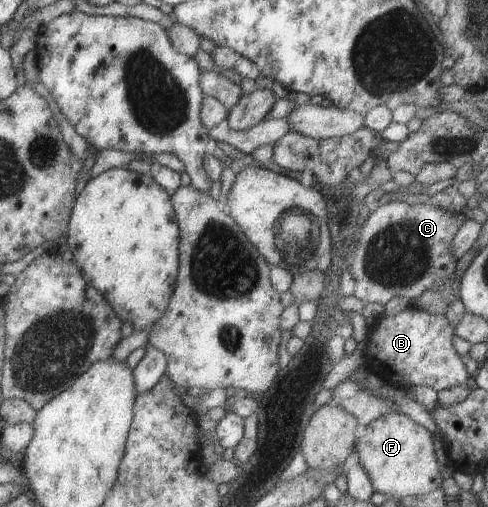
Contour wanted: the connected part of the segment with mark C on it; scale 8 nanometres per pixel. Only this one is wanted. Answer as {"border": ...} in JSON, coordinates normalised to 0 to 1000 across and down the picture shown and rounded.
{"border":[[[809,394],[762,410],[736,448],[734,479],[723,491],[723,509],[715,521],[715,540],[727,554],[723,584],[744,594],[744,600],[758,596],[793,604],[807,586],[828,586],[844,598],[861,578],[869,578],[881,566],[893,566],[898,554],[918,550],[936,515],[926,507],[922,479],[947,436],[951,436],[947,424],[914,420],[898,412],[895,404],[885,406],[879,400],[838,404]]]}

